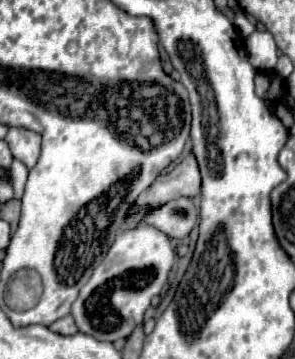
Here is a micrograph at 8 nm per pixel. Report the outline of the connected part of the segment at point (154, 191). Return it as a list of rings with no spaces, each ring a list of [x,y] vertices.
[[[189,154],[187,158],[183,158],[171,172],[161,174],[139,198],[137,198],[137,206],[139,212],[135,212],[133,216],[127,216],[121,224],[123,230],[129,228],[137,228],[145,222],[145,216],[151,210],[161,208],[163,204],[179,198],[179,196],[197,196],[201,190],[201,176],[199,176],[199,168],[197,168],[197,160],[193,160],[193,154]]]

